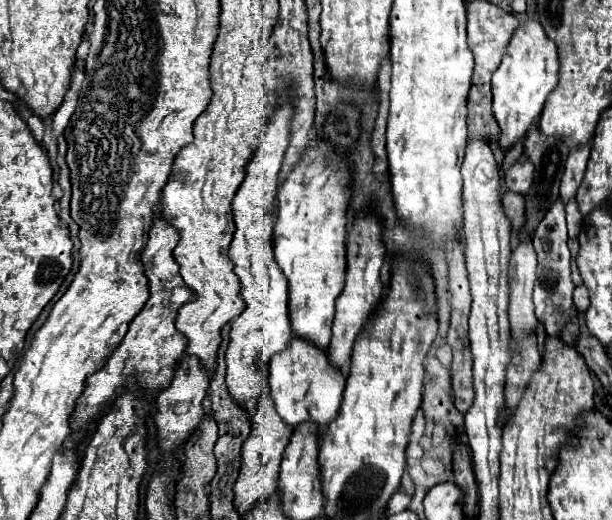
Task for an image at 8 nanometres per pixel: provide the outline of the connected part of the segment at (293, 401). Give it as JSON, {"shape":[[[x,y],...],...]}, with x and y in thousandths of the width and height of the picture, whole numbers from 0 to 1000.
{"shape":[[[479,650],[469,673],[443,688],[440,712],[443,712],[440,719],[443,765],[453,796],[469,819],[482,823],[498,812],[515,812],[521,831],[528,831],[551,804],[564,750],[564,727],[554,719],[551,708],[538,700],[531,677],[525,677],[521,669],[498,654]]]}

